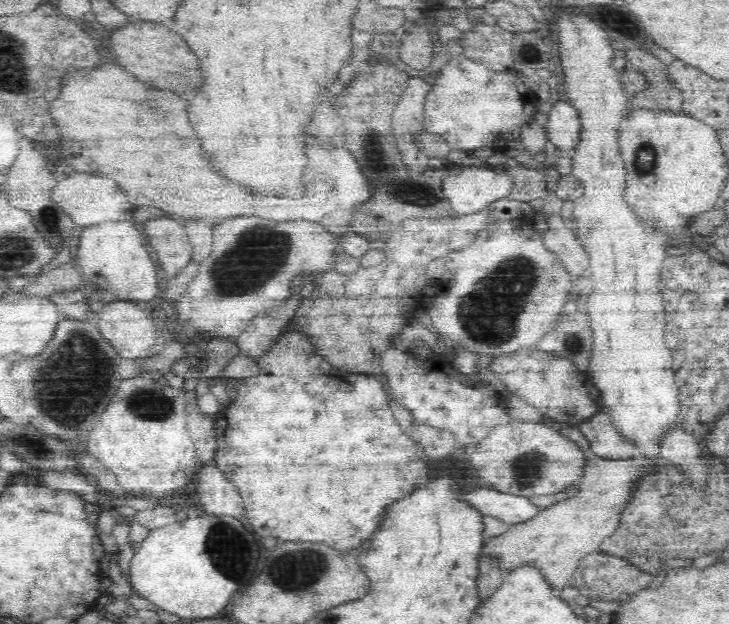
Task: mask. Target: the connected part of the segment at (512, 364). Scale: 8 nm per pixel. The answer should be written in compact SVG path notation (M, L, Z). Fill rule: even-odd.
M520 348L512 354L494 358L490 362L490 368L514 392L514 396L522 398L530 406L536 406L538 412L550 416L548 418L551 422L557 420L568 426L579 426L604 410L600 392L594 388L594 383L587 377L587 373L574 366L570 359L556 358L556 355L550 352Z

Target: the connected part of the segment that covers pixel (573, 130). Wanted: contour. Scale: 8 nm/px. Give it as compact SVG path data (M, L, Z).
M568 101L555 103L556 106L552 107L549 111L548 122L544 126L546 131L546 138L549 139L560 149L575 148L581 142L581 118L580 113L574 105Z

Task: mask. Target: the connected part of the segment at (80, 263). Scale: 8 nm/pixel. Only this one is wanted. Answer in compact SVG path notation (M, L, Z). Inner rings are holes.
M102 222L98 226L86 226L79 238L80 245L76 257L78 260L74 260L74 262L80 272L84 274L84 276L80 275L82 278L86 278L84 280L84 282L88 282L86 285L90 288L90 282L94 284L94 288L90 289L96 290L96 292L90 292L90 295L94 296L94 300L97 300L98 296L102 296L99 299L105 303L114 300L132 301L155 298L158 274L150 254L142 246L142 236L134 224ZM122 260L126 264L126 270L122 270Z

